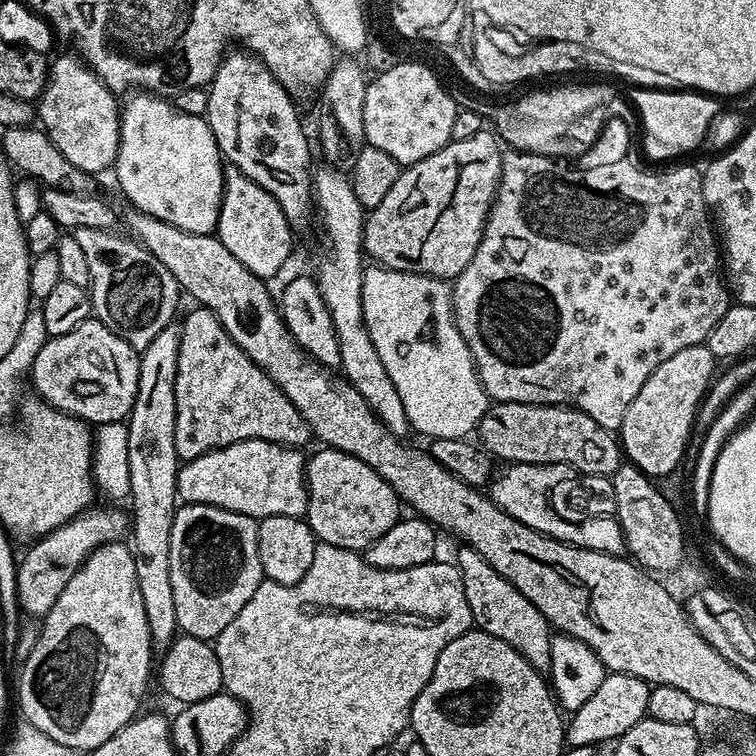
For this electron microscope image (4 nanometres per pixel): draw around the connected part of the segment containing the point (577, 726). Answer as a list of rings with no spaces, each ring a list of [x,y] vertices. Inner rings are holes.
[[[608,672],[594,695],[578,711],[571,713],[566,724],[567,747],[600,746],[603,740],[617,741],[626,730],[647,717],[651,693],[652,688],[642,678],[634,678],[625,672]]]

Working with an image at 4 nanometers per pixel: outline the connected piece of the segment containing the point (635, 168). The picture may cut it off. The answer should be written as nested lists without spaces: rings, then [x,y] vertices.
[[[508,150],[501,155],[500,182],[496,185],[492,210],[488,213],[488,223],[484,225],[484,236],[476,248],[474,258],[470,258],[470,266],[466,266],[466,270],[462,270],[462,274],[456,277],[451,285],[452,318],[456,321],[458,330],[470,350],[472,361],[476,364],[478,378],[482,382],[486,394],[493,401],[502,404],[506,402],[563,404],[569,408],[577,408],[586,414],[590,414],[590,418],[594,418],[594,422],[598,422],[598,426],[609,430],[619,430],[622,426],[622,418],[626,418],[626,410],[630,410],[630,402],[634,402],[634,398],[638,398],[638,390],[642,390],[642,386],[646,386],[646,378],[650,378],[650,374],[654,374],[654,370],[658,370],[658,366],[662,366],[662,362],[666,362],[666,358],[674,358],[674,354],[678,354],[678,350],[686,350],[686,346],[705,343],[708,335],[714,330],[714,326],[718,326],[722,314],[726,314],[726,310],[730,306],[729,287],[725,281],[725,273],[722,271],[722,252],[718,247],[718,236],[714,231],[713,221],[710,219],[708,204],[703,198],[703,175],[701,169],[696,169],[692,164],[684,164],[688,162],[680,162],[672,166],[677,166],[677,168],[672,168],[669,172],[655,172],[654,169],[643,168],[642,165],[635,164],[632,160],[632,158],[627,158],[612,166],[595,167],[594,170],[586,170],[577,166],[567,168],[569,166],[567,163],[557,162],[551,156],[536,156],[530,152]]]

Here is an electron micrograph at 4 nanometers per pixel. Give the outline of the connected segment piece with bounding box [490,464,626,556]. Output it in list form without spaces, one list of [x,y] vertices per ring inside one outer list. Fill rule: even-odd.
[[[508,464],[505,469],[501,476],[499,473],[491,481],[490,495],[503,512],[510,514],[510,518],[518,518],[518,522],[561,540],[563,544],[611,556],[625,555],[624,535],[615,516],[584,516],[572,520],[574,512],[570,501],[578,479],[576,469],[565,464]]]

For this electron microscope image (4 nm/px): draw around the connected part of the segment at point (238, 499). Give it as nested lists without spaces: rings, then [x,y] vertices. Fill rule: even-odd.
[[[243,440],[225,448],[214,448],[193,460],[180,465],[176,479],[176,494],[184,504],[209,504],[253,518],[266,516],[303,517],[308,511],[308,482],[306,456],[299,448],[287,448],[269,440]]]

